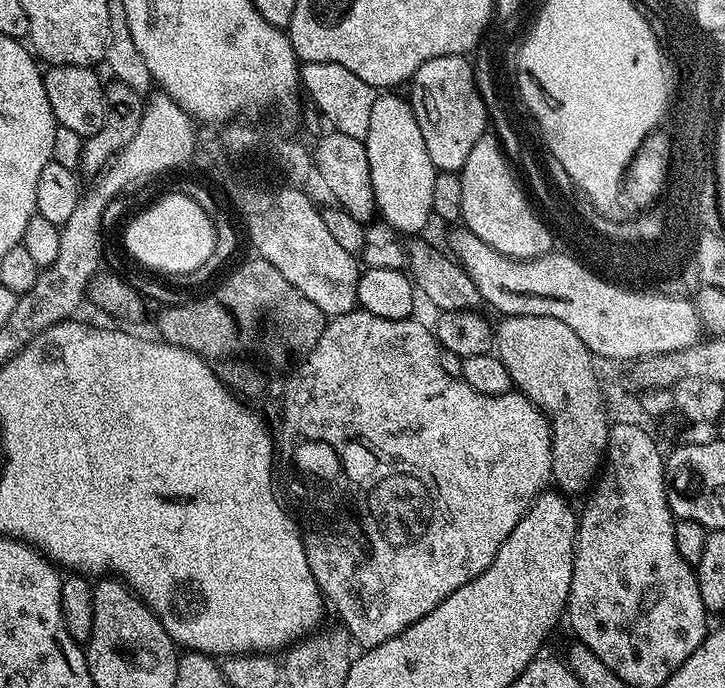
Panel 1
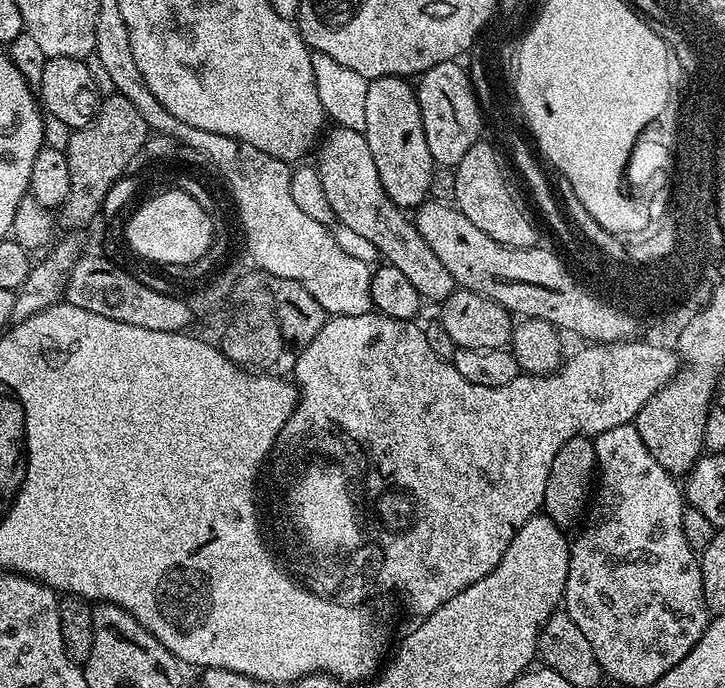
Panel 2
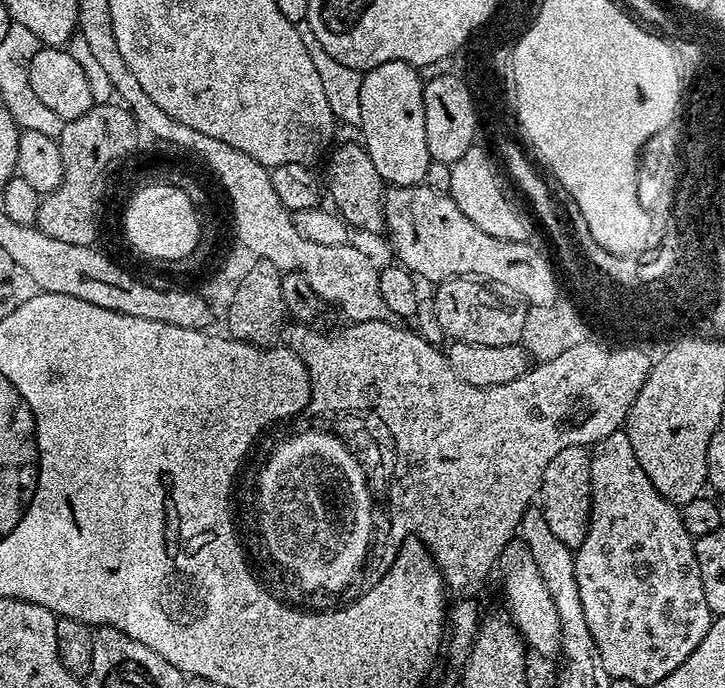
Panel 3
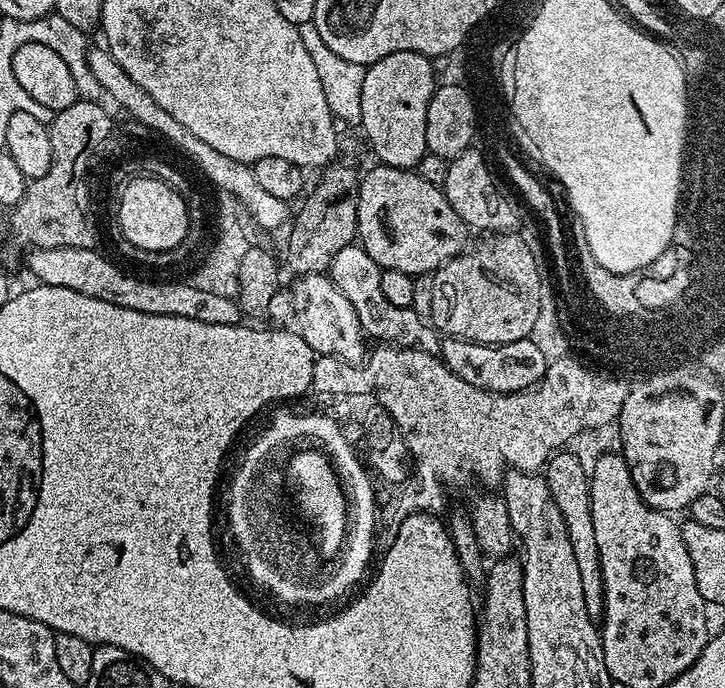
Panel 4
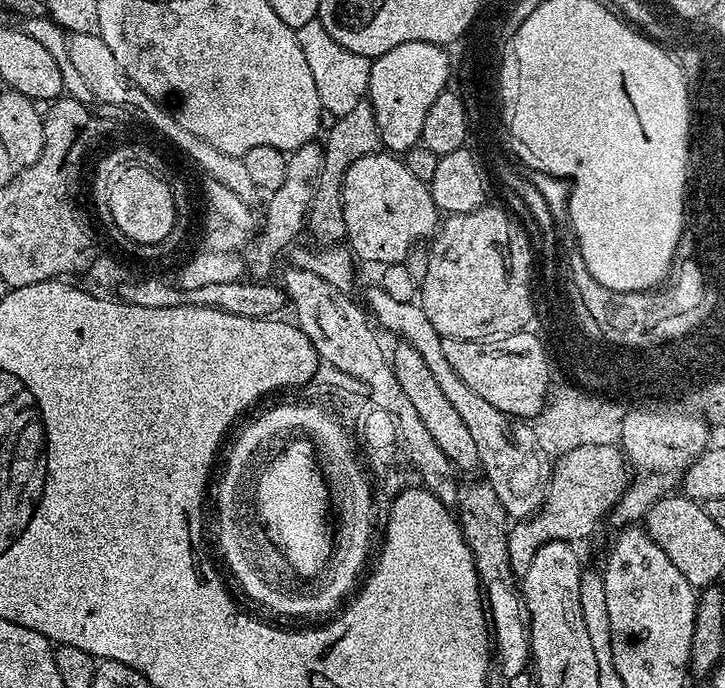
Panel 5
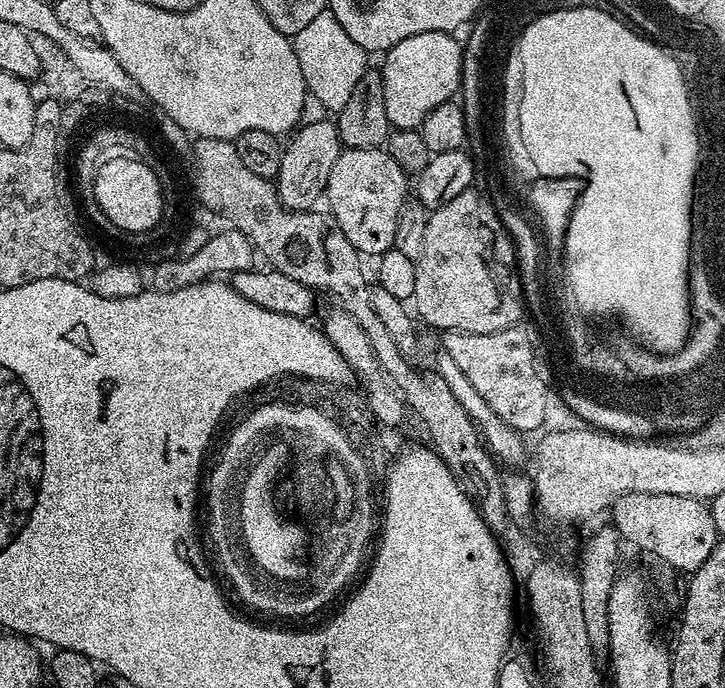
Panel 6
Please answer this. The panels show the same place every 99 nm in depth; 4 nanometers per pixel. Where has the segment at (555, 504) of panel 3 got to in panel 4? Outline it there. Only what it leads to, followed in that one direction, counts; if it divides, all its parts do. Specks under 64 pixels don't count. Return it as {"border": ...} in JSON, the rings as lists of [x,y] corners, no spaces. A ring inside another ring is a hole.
{"border":[[[557,450],[548,458],[542,475],[550,486],[550,494],[564,519],[566,534],[574,550],[574,559],[578,561],[578,574],[582,574],[582,594],[586,598],[586,614],[593,622],[599,621],[604,614],[604,583],[600,573],[598,541],[594,538],[592,521],[592,503],[590,502],[590,472],[574,453],[569,450]]]}

